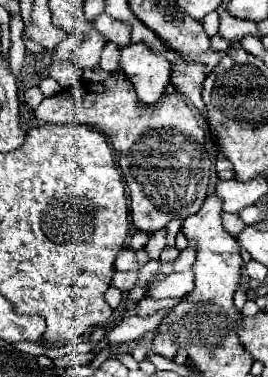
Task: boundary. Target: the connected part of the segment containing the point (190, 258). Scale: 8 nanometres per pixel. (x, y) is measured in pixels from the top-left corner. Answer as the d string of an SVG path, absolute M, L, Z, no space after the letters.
M188 243L188 247L178 255L178 259L172 263L172 267L174 267L174 271L186 271L186 269L192 269L192 265L194 265L194 259L196 259L196 247L194 247L194 243Z

